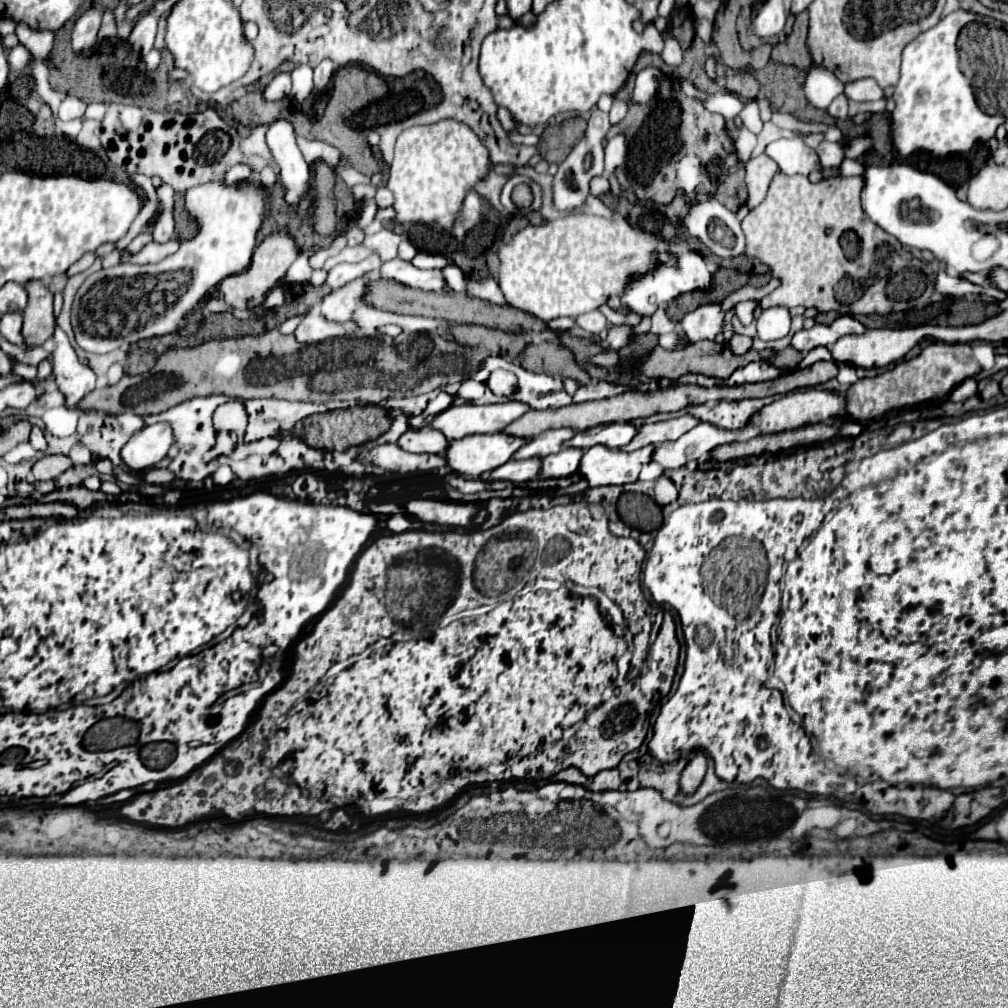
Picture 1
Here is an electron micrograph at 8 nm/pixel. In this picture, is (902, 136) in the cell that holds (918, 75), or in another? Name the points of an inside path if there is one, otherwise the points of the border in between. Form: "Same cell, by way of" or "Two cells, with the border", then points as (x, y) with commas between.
Same cell, by way of (904, 118)

